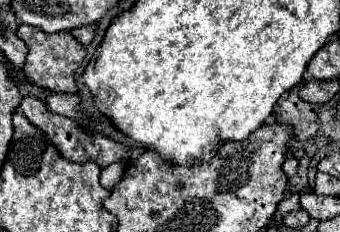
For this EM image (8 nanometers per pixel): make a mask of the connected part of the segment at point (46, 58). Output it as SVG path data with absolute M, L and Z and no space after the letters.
M27 24L19 26L17 36L29 46L29 54L27 54L23 70L37 86L47 88L47 90L55 90L55 92L77 92L75 72L83 64L83 58L85 58L83 44L79 44L69 32L47 34L47 32L35 30L33 26L27 26Z

